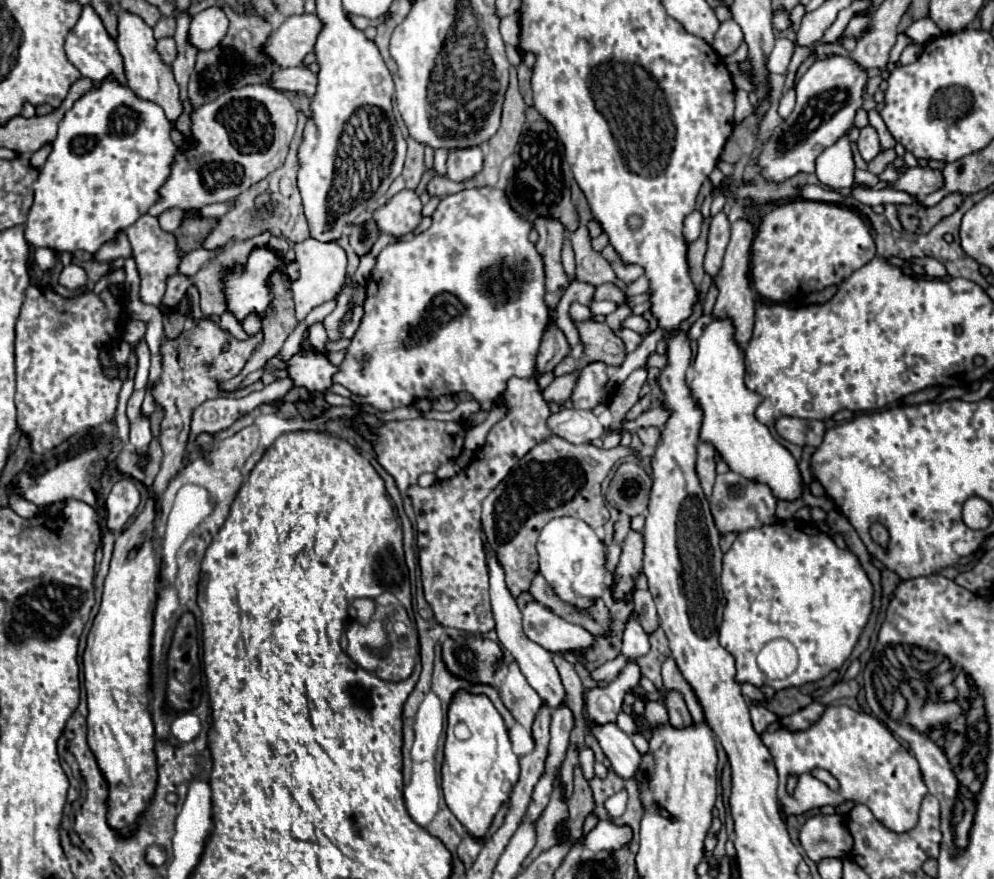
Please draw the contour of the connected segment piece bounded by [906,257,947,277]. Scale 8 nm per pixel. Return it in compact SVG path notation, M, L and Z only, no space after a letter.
M925 257L923 259L913 258L909 261L906 260L906 263L917 263L921 265L925 270L926 275L930 277L943 277L947 274L945 266L931 257Z

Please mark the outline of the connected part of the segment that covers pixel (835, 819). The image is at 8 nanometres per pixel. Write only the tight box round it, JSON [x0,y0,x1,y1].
[799,815,853,861]

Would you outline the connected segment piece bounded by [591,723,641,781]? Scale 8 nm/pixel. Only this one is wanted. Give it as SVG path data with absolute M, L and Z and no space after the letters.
M607 723L603 727L595 725L595 727L591 727L591 733L597 737L601 749L609 757L613 771L625 781L633 779L639 771L641 755L635 749L631 737L627 733L623 733L615 723Z

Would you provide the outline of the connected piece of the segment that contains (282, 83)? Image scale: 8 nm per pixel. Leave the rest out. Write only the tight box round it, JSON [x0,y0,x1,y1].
[271,67,317,95]

